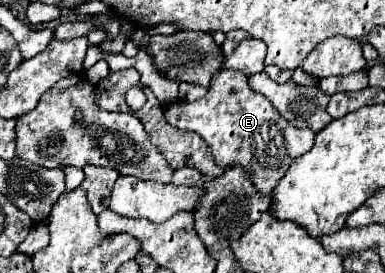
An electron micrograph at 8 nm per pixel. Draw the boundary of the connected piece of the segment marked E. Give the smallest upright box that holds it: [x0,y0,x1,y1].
[164,70,314,198]

